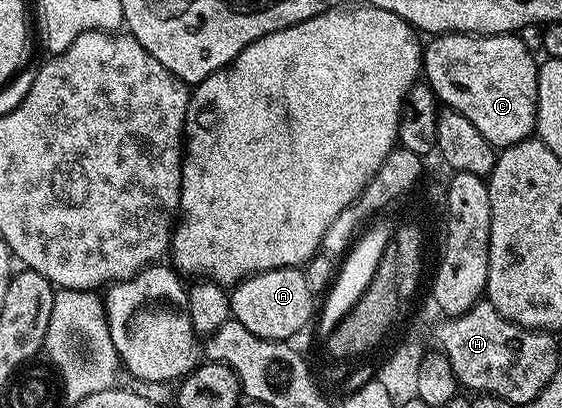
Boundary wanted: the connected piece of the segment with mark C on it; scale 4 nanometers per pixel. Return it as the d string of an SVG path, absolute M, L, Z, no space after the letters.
M438 34L429 42L432 43L423 47L422 74L447 109L466 116L485 140L497 148L533 137L538 62L516 34Z

